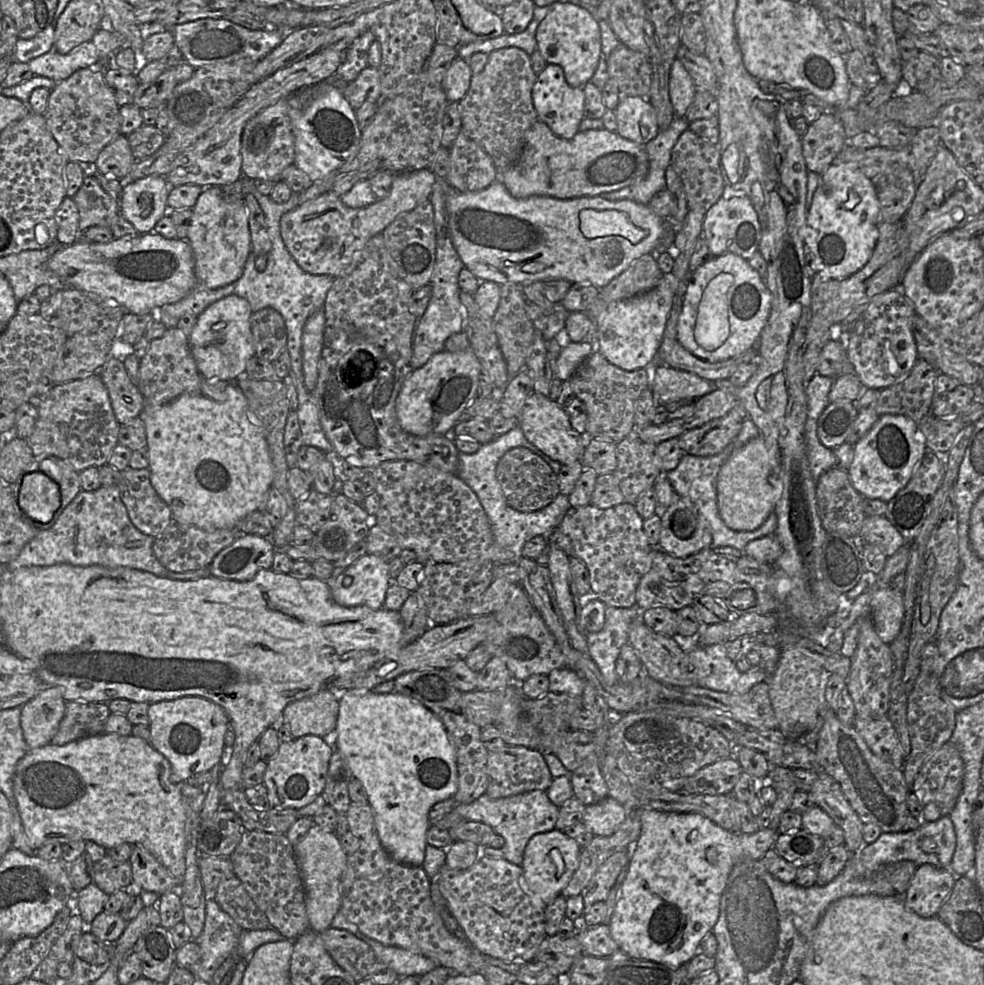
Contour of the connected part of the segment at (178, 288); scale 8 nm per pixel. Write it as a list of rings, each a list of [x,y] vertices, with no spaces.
[[[154,231],[136,237],[114,238],[107,243],[78,239],[54,253],[47,266],[67,287],[115,301],[133,314],[152,313],[153,308],[178,302],[198,283],[189,242],[166,239]]]

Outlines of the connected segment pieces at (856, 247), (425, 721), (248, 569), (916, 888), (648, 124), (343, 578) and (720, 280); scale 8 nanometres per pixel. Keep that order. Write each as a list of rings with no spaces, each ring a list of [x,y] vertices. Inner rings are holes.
[[[834,159],[819,177],[810,211],[799,232],[804,243],[804,256],[813,255],[810,266],[815,274],[830,280],[843,280],[863,268],[878,240],[878,214],[879,200],[871,179],[856,164]],[[849,194],[859,198],[851,210],[845,208]]]
[[[373,691],[339,693],[339,710],[335,733],[336,748],[343,754],[354,778],[361,781],[374,816],[375,833],[390,857],[404,865],[422,866],[426,833],[430,826],[430,808],[453,797],[458,788],[455,749],[442,721],[415,699],[396,693]]]
[[[243,534],[222,549],[209,565],[210,575],[225,580],[249,581],[259,570],[271,569],[276,548],[268,537]]]
[[[931,864],[918,866],[902,896],[906,908],[922,918],[937,916],[952,892],[956,878],[951,869]]]
[[[621,97],[614,113],[616,133],[624,139],[645,146],[659,132],[655,110],[646,98]]]
[[[374,554],[361,556],[336,579],[323,581],[329,584],[332,599],[337,604],[365,605],[375,610],[383,607],[391,584],[388,562]]]
[[[720,273],[710,280],[703,291],[698,306],[694,336],[704,351],[716,350],[729,335],[727,292],[733,282],[731,274]]]

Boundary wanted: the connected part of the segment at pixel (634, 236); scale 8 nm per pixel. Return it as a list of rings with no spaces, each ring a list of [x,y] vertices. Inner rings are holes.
[[[584,209],[579,217],[581,232],[588,239],[619,235],[636,244],[646,236],[646,232],[634,227],[625,214],[614,210]]]

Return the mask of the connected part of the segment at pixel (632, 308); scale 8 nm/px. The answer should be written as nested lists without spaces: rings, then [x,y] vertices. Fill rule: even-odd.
[[[671,272],[663,275],[655,288],[637,296],[610,303],[597,318],[597,350],[611,364],[626,371],[644,369],[649,363],[655,363],[659,346],[665,335],[666,322],[671,308],[676,297],[684,296],[685,290],[686,281],[677,279]]]

